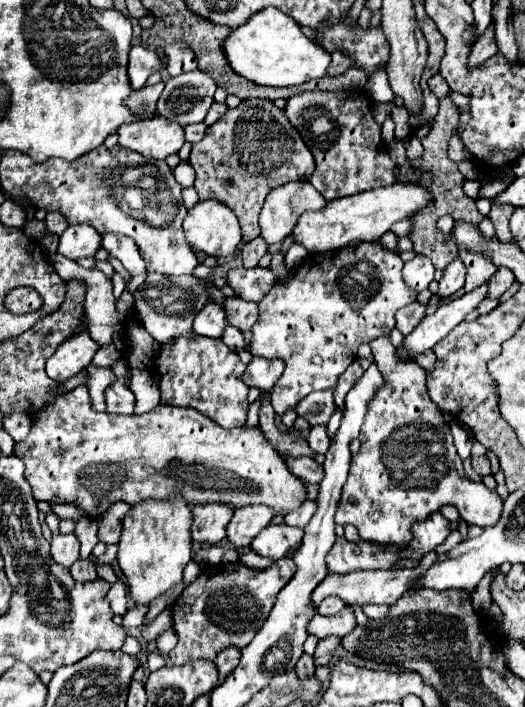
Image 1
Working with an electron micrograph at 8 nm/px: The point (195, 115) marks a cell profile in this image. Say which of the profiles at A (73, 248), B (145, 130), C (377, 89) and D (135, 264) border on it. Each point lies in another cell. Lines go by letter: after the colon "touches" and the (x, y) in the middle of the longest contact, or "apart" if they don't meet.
A: apart
B: touches (170, 119)
C: apart
D: apart

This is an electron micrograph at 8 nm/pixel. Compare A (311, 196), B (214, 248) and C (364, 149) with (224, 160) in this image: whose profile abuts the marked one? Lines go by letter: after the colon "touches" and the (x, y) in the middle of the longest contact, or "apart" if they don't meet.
A: touches (267, 195)
B: touches (231, 211)
C: touches (303, 141)

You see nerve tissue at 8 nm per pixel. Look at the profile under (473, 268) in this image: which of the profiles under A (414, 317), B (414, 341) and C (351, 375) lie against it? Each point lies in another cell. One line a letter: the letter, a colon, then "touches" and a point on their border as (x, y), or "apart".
A: apart
B: touches (476, 287)
C: apart

